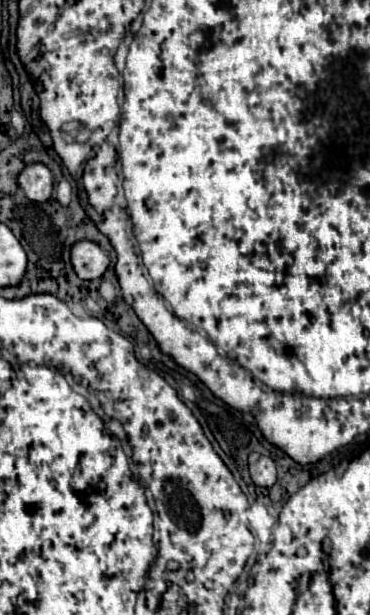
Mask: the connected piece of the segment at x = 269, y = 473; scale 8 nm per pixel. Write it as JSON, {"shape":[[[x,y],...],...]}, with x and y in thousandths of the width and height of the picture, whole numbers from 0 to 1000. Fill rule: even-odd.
{"shape":[[[703,741],[697,751],[676,754],[676,777],[692,790],[708,790],[708,793],[724,793],[746,784],[746,758],[741,758],[741,748],[724,745],[724,741]]]}

